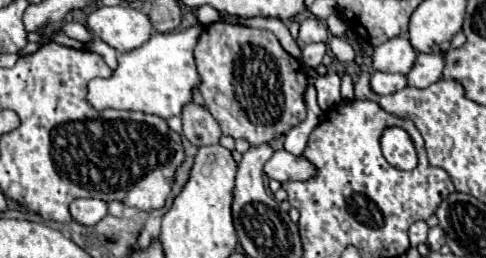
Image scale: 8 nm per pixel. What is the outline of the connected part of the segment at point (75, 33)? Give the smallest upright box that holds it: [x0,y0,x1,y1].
[56,21,92,43]

